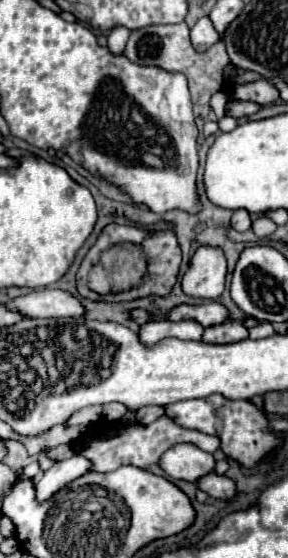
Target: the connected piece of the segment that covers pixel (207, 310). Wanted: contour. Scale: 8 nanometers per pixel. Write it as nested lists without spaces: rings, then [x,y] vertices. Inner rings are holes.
[[[211,301],[211,303],[201,303],[201,305],[175,305],[169,313],[167,313],[169,321],[197,321],[201,327],[213,327],[213,325],[221,325],[225,321],[231,319],[229,309],[223,303]]]

